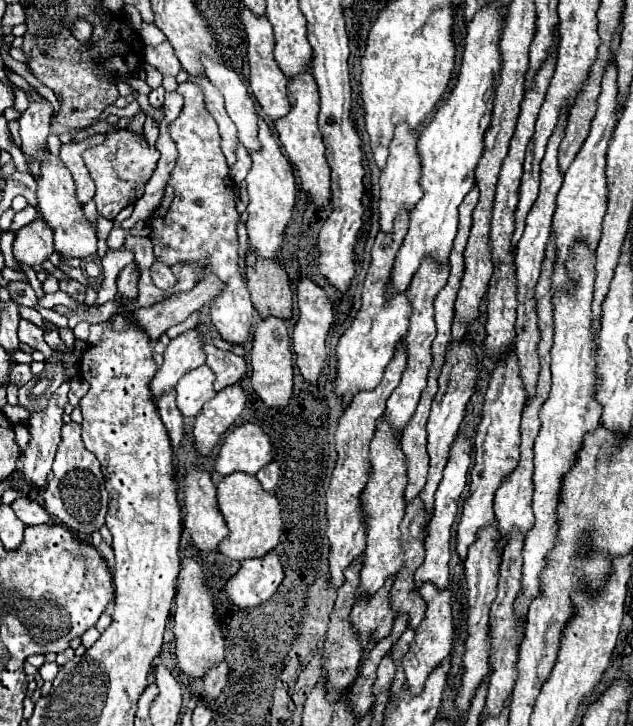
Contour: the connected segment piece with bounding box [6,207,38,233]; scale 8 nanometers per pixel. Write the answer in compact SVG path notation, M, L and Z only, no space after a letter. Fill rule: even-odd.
M26 207L26 209L22 209L22 211L18 211L18 213L14 215L14 219L12 219L12 225L10 225L6 231L12 231L12 233L16 233L16 231L18 231L18 229L22 229L24 225L32 223L36 217L38 217L38 211L36 211L34 207Z

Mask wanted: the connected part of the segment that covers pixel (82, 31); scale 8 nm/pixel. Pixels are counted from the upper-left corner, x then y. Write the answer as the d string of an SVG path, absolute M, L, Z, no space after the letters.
M78 19L70 29L72 29L72 35L78 37L78 41L82 41L82 43L88 43L88 39L94 31L94 27L90 27L90 23L86 23L86 19Z

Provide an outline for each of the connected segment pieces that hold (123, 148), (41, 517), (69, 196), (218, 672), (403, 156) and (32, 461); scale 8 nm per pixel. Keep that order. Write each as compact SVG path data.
M114 131L106 135L102 145L86 149L82 157L86 161L90 177L96 183L94 199L96 199L98 211L106 219L114 221L122 209L126 209L130 203L138 201L144 195L144 187L156 169L160 153L156 147L150 147L146 143L144 135L138 135L134 131Z
M18 497L12 503L12 509L24 525L46 525L46 523L50 523L48 511L28 497Z
M46 151L46 157L42 161L42 177L38 177L36 181L38 181L38 211L54 229L56 253L64 257L76 257L76 259L94 255L98 251L96 247L98 237L96 237L94 225L86 219L84 209L78 203L74 179L70 171L64 167L64 163L58 157L54 157L50 151Z
M224 661L216 665L212 671L206 673L206 677L202 677L202 681L204 681L204 699L206 701L216 699L228 681L228 663Z
M398 125L394 139L390 143L390 155L388 155L388 163L382 171L380 177L380 229L382 231L390 231L392 229L392 221L398 215L398 211L404 209L414 209L414 205L418 203L418 199L422 197L422 187L418 185L420 179L420 159L418 159L418 151L416 151L416 143L418 143L418 133L410 131L410 127L406 125Z
M64 383L60 385L50 401L48 401L48 407L44 411L36 411L30 415L28 423L30 423L30 441L28 445L24 447L24 459L22 459L22 475L24 475L24 481L30 485L30 487L38 487L38 489L44 489L46 487L46 477L52 469L52 461L54 461L54 455L56 455L56 449L58 449L58 443L60 443L60 427L62 427L62 413L64 413L64 405L68 403L68 389L70 389L70 383Z

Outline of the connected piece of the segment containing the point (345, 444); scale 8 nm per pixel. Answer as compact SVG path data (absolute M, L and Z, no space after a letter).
M400 341L396 355L392 357L392 361L388 363L384 377L380 381L380 385L372 391L360 391L358 395L354 395L352 403L348 405L346 413L342 415L338 429L336 429L336 451L338 451L338 461L336 461L336 469L332 473L332 481L330 481L330 489L326 493L326 513L328 513L328 529L326 529L326 537L332 543L330 549L330 577L334 587L342 585L342 571L346 567L352 565L352 561L356 557L362 555L362 551L366 549L366 523L362 523L362 509L360 509L360 495L370 479L370 439L374 437L376 431L376 421L382 417L384 409L386 409L386 401L392 395L392 391L398 387L400 377L404 373L406 367L406 345Z

